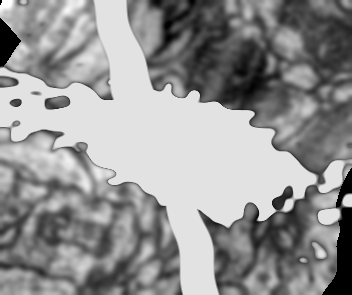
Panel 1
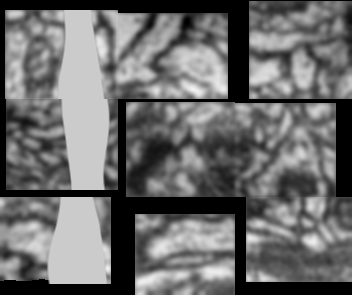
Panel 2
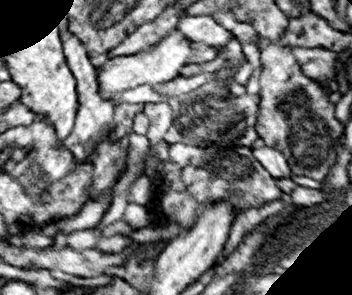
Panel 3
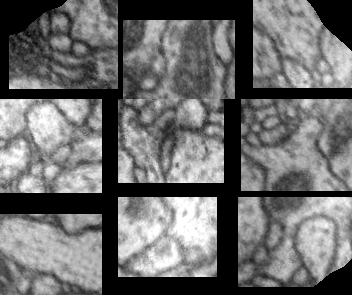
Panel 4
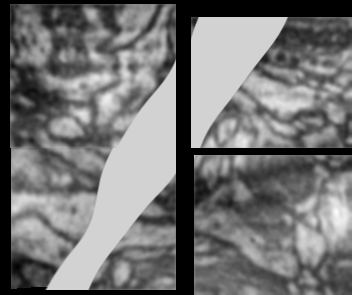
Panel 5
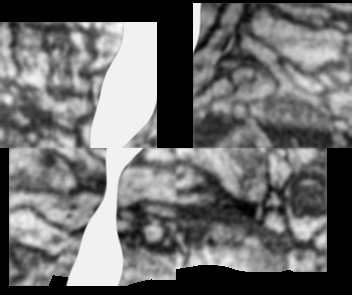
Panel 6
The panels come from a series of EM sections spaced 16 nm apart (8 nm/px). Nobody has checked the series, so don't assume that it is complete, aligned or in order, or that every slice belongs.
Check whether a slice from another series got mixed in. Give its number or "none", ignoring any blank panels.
4

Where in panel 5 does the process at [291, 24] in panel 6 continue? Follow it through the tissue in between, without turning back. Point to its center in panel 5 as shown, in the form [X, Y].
[284, 101]

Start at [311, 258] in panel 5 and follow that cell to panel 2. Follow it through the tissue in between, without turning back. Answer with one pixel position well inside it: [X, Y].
[316, 201]

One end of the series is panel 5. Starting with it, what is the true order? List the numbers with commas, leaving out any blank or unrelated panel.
5, 6, 1, 3, 2

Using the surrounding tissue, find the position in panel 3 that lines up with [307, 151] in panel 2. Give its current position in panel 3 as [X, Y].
[285, 67]

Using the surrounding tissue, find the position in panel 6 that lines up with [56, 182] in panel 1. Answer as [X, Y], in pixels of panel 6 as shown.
[97, 37]

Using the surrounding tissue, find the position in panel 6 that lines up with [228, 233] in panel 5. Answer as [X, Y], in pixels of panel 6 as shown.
[210, 163]

